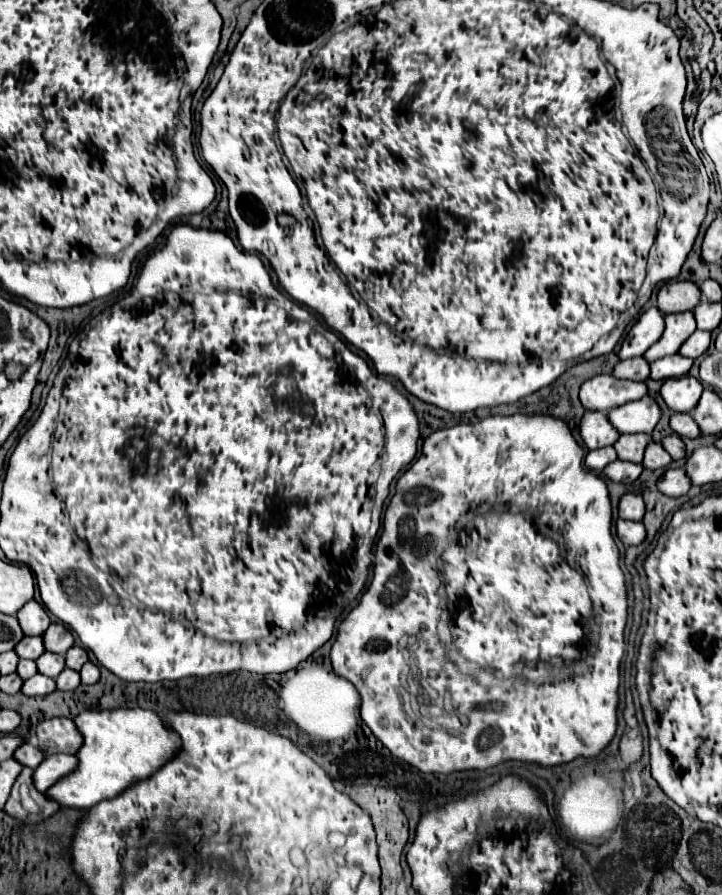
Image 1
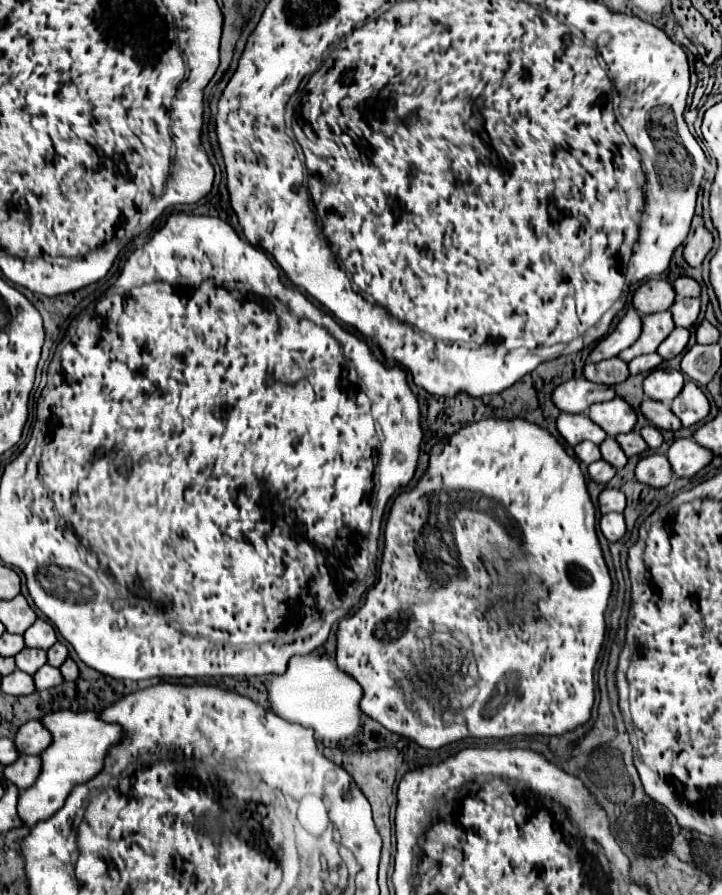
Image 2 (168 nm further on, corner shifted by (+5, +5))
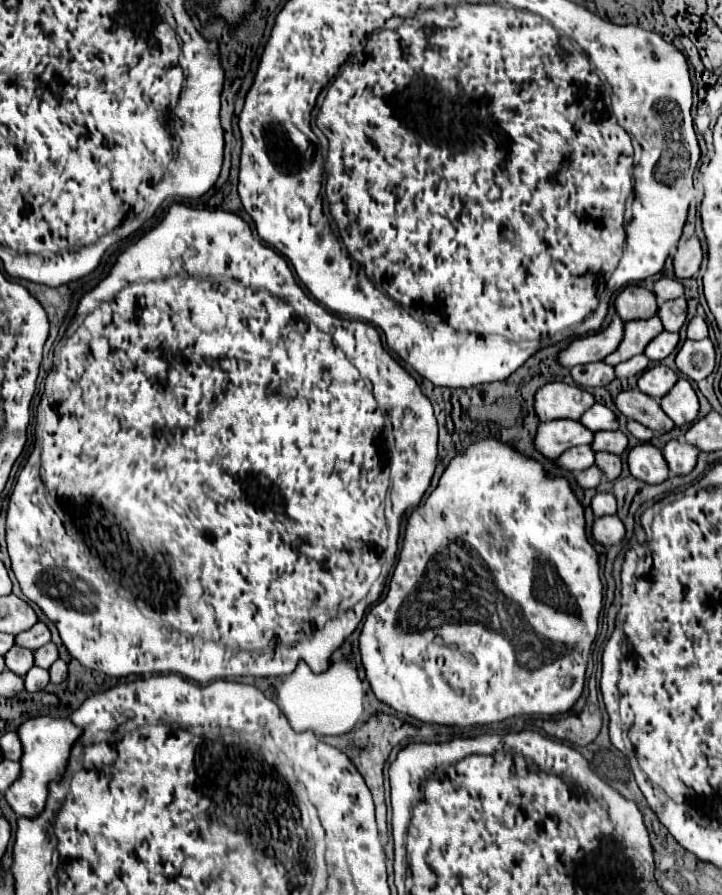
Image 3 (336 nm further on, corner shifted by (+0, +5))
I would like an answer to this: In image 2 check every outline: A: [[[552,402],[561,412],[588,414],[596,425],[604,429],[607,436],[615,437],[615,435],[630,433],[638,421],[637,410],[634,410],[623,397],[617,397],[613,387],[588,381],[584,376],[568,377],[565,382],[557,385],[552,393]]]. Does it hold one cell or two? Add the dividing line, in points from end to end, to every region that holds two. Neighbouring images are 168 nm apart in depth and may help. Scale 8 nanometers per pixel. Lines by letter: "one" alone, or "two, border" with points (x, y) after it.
A: two, border (616, 397), (594, 402), (586, 412)

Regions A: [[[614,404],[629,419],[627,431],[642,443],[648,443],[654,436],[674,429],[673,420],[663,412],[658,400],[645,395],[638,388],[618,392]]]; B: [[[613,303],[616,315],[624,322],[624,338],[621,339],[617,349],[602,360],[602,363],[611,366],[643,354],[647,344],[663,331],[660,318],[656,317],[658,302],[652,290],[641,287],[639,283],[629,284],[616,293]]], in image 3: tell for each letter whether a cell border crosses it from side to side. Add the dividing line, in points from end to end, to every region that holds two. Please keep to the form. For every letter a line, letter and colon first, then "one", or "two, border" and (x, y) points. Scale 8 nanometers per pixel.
A: two, border (629, 420), (636, 420), (657, 434)
B: two, border (655, 316), (626, 320), (624, 322)

